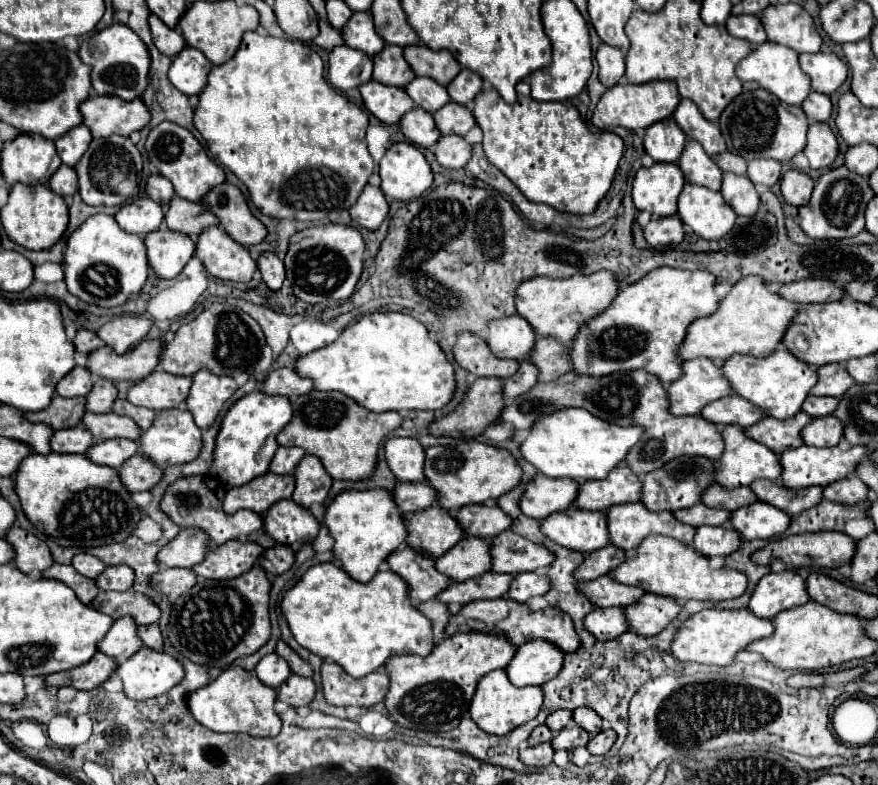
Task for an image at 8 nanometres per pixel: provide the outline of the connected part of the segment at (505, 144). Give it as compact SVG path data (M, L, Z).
M484 89L474 99L474 117L484 133L482 145L490 163L494 163L530 201L546 203L556 211L576 215L592 213L608 193L624 153L622 139L616 133L592 133L580 119L580 113L560 101L538 103L530 95L518 95L516 103L510 105L498 95L496 89Z

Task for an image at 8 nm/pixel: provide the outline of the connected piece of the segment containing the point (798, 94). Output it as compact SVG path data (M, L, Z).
M772 41L762 43L746 59L742 59L736 67L736 75L742 81L756 81L762 89L774 93L778 99L786 101L788 105L802 105L802 101L810 93L810 77L802 73L798 63L798 53L786 45L778 45Z

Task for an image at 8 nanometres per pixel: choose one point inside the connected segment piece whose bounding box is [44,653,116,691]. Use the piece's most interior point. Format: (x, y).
(90, 675)

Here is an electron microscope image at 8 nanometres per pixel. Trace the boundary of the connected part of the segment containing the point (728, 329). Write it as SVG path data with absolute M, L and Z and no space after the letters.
M744 277L740 279L732 291L720 301L714 315L696 319L690 323L686 339L680 347L680 359L696 359L696 357L708 357L712 361L726 361L728 357L742 353L742 355L754 355L754 357L766 357L770 355L778 341L782 339L786 327L790 325L792 317L796 315L796 305L782 299L778 293L770 291L760 277Z

